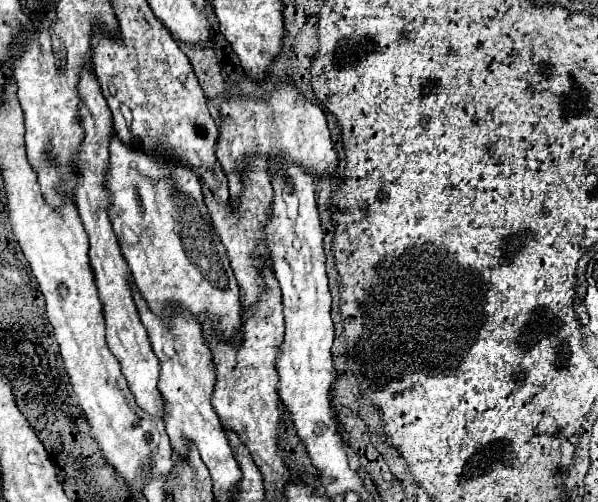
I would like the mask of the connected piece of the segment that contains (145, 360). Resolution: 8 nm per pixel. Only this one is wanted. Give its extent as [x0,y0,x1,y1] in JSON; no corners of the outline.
[76,72,164,418]

